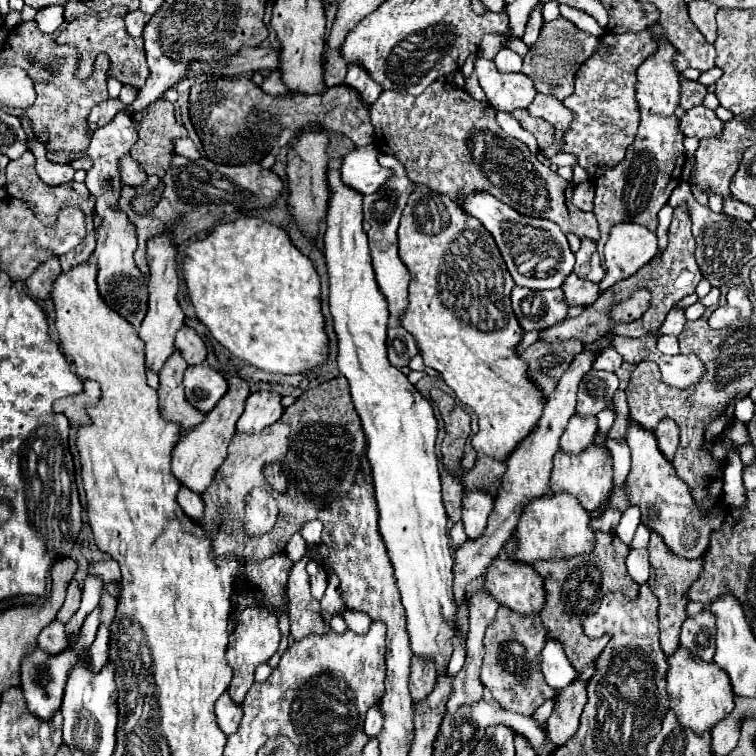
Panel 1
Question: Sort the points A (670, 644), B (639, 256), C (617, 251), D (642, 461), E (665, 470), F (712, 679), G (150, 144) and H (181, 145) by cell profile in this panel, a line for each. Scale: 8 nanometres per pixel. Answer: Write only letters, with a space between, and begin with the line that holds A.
A
B C
D E
F
G
H

